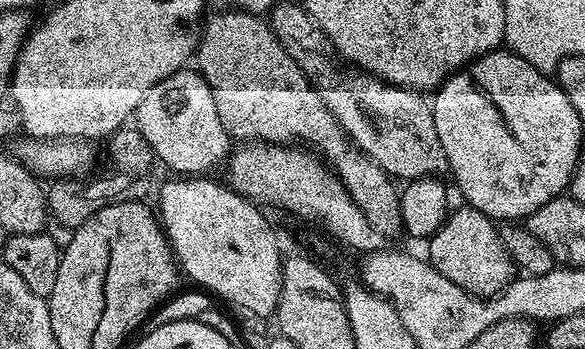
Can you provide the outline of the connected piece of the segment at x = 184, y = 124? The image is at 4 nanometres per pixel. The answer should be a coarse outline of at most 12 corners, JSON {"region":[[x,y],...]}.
{"region":[[189,67],[151,87],[135,128],[177,175],[231,152],[215,95]]}

